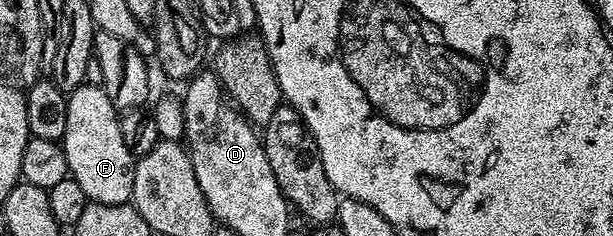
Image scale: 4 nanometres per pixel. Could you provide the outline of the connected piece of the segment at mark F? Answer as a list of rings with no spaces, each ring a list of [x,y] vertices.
[[[87,86],[68,91],[67,126],[63,145],[69,173],[83,188],[86,199],[99,204],[126,204],[133,197],[135,156],[123,144],[119,112],[102,86]]]

